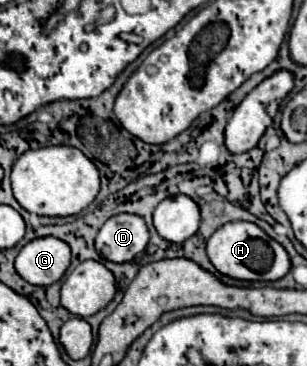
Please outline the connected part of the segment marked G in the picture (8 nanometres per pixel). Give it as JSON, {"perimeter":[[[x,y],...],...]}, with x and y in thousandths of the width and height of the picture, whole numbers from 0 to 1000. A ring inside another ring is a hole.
{"perimeter":[[[182,648],[85,664],[52,702],[52,746],[98,779],[156,784],[182,773],[228,724],[228,675]]]}

